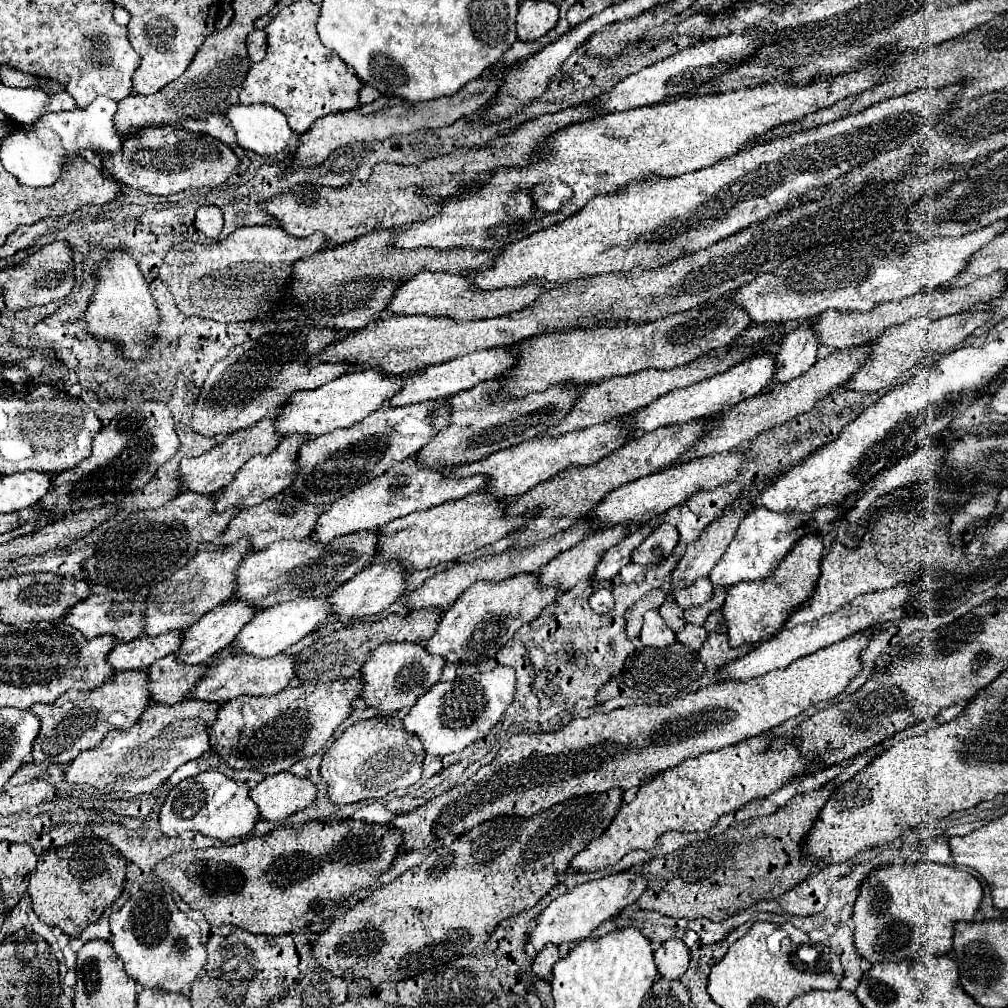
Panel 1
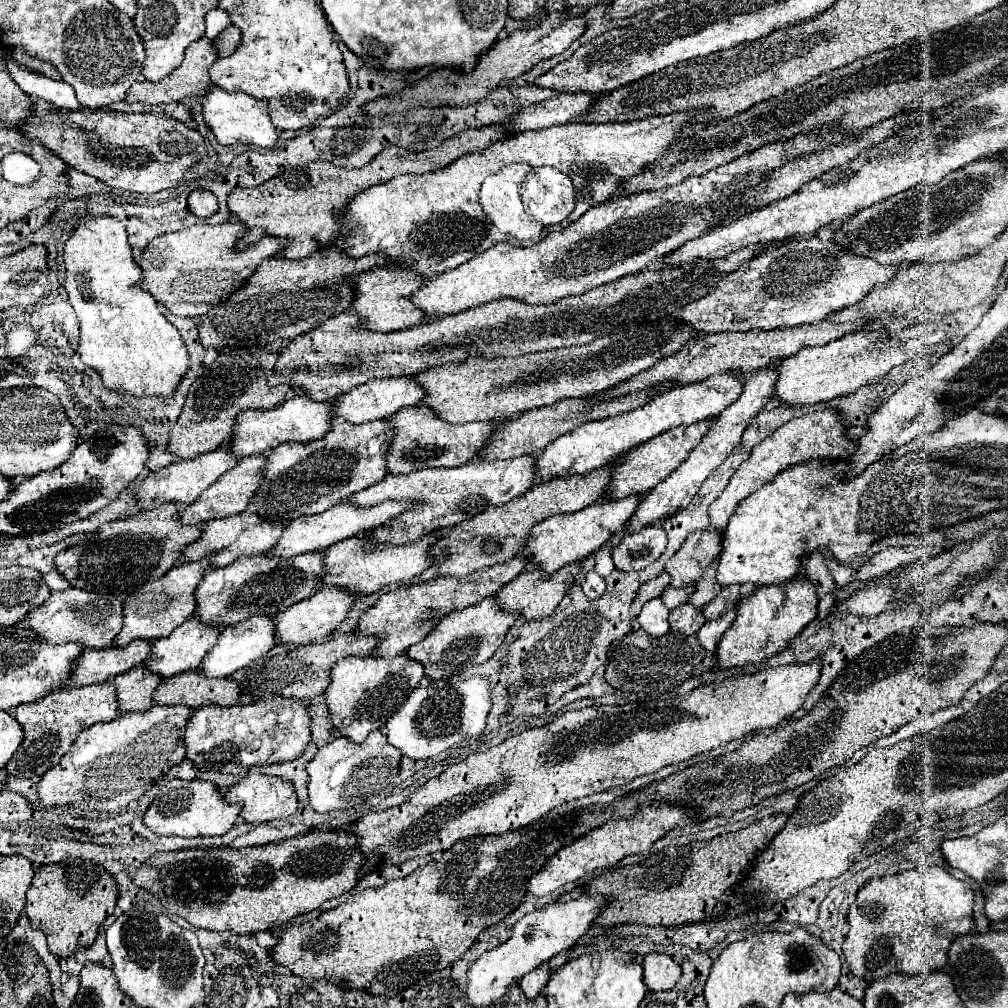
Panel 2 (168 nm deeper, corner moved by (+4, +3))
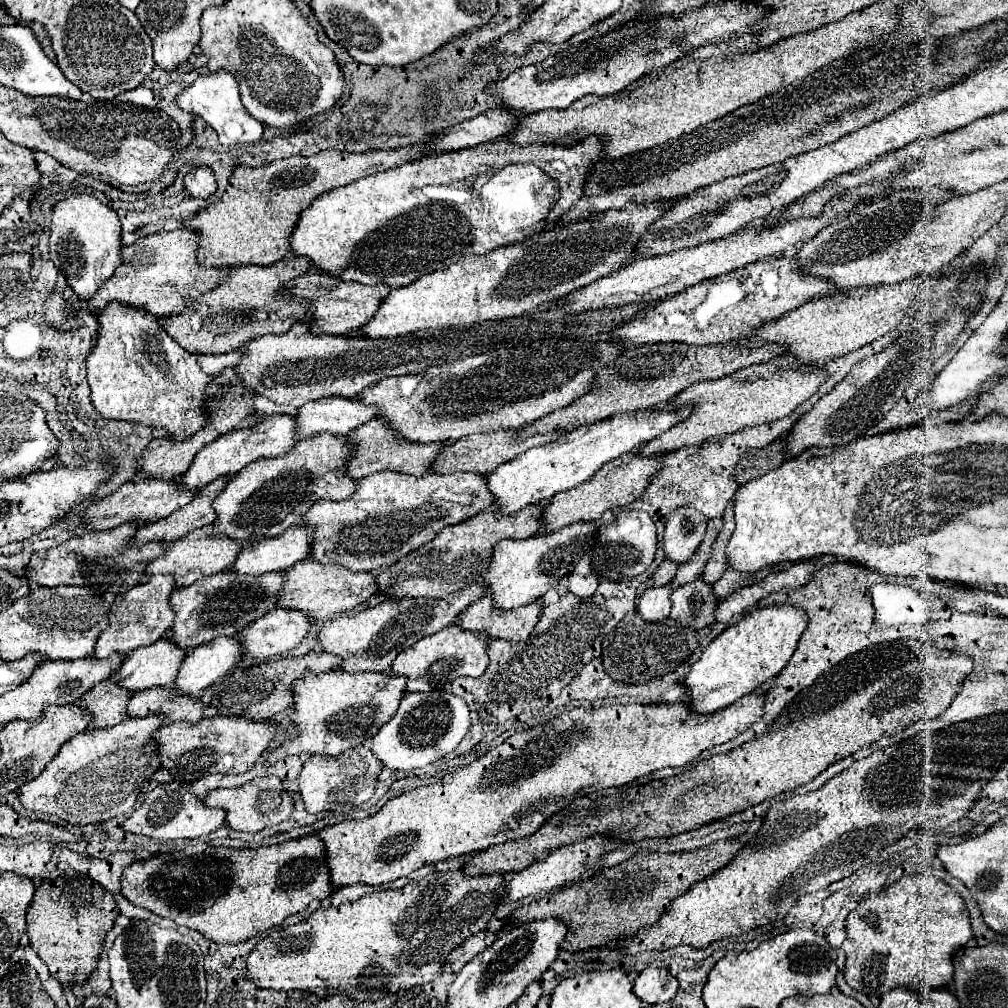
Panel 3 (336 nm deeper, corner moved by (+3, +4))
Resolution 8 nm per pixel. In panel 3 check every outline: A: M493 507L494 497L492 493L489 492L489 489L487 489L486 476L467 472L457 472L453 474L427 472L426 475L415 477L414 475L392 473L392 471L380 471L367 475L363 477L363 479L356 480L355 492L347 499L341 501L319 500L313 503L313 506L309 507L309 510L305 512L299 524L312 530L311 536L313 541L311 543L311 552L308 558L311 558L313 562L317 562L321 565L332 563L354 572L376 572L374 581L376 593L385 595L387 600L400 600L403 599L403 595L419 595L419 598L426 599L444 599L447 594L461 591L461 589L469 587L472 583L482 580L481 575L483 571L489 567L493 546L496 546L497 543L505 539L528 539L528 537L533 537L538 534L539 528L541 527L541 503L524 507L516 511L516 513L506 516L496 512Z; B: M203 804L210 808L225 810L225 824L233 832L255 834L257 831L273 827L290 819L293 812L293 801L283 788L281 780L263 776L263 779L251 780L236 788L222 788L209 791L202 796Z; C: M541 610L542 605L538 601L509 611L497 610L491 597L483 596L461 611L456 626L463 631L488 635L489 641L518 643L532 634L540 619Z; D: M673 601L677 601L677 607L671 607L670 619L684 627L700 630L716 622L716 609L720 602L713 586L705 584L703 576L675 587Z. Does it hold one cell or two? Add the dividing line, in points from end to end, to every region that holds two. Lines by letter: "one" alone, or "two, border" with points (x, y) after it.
A: two, border (492, 508), (483, 509), (477, 514), (445, 526), (432, 539), (376, 572)
B: one
C: one
D: one

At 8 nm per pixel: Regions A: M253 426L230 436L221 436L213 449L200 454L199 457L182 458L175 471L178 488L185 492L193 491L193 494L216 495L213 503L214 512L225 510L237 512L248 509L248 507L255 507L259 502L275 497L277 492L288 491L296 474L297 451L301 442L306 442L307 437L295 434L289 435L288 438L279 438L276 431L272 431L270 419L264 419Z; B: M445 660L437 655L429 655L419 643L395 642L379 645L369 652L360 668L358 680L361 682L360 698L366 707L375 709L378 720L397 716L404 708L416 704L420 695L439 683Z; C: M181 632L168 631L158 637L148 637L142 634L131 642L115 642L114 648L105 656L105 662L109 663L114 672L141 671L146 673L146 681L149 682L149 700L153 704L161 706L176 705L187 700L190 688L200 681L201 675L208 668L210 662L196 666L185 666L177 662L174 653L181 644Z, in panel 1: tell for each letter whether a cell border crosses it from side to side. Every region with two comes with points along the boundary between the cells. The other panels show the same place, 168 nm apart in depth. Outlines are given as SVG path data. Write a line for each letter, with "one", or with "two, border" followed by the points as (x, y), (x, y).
A: two, border (281, 438), (276, 446), (267, 453), (252, 456), (216, 495)
B: one
C: two, border (173, 654), (157, 658), (146, 668), (146, 672)

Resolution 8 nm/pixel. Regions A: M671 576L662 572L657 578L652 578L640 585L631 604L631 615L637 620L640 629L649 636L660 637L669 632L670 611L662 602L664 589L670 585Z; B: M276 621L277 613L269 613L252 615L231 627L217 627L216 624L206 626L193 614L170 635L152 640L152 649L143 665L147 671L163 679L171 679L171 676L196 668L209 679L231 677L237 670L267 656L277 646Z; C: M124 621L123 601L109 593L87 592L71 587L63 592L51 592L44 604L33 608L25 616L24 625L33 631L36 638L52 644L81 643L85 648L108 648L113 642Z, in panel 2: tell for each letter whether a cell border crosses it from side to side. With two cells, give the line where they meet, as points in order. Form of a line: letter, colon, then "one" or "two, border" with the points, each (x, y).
A: two, border (660, 598), (654, 597), (650, 599), (633, 619)
B: two, border (222, 627), (216, 642), (200, 661), (199, 667)
C: one

